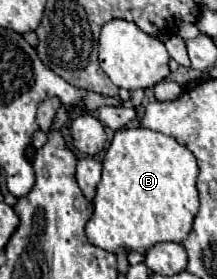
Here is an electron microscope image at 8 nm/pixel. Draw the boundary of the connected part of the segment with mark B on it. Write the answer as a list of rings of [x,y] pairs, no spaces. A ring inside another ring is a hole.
[[[123,128],[113,136],[111,146],[105,152],[103,160],[103,176],[97,186],[97,194],[93,200],[93,216],[85,224],[85,236],[93,246],[99,246],[107,252],[141,252],[145,254],[157,242],[177,242],[181,244],[193,226],[193,218],[199,210],[197,198],[197,180],[199,168],[193,152],[181,146],[171,136],[165,136],[147,128]]]

